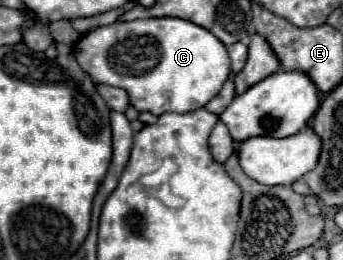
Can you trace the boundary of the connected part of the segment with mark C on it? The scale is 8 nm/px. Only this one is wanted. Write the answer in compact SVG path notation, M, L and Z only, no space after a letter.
M147 18L95 28L75 44L73 52L81 70L89 74L95 84L123 88L137 112L151 112L155 116L161 116L165 112L185 114L203 108L211 98L219 94L223 82L231 72L231 62L225 46L209 30L203 30L201 26L195 26L193 22L181 18Z

